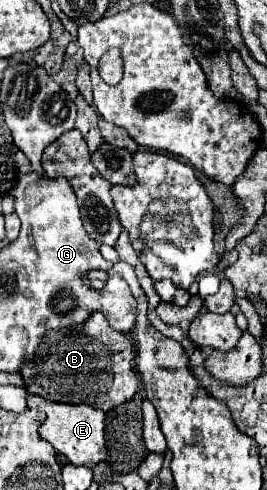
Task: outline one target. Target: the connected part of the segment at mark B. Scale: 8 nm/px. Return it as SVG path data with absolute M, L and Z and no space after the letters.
M101 312L91 314L87 322L59 330L49 330L43 336L43 342L39 344L35 360L23 364L19 374L23 376L23 386L27 394L43 396L45 400L63 402L63 404L89 404L103 412L109 412L129 402L139 390L139 374L135 374L135 346L127 334L111 330L109 322Z

